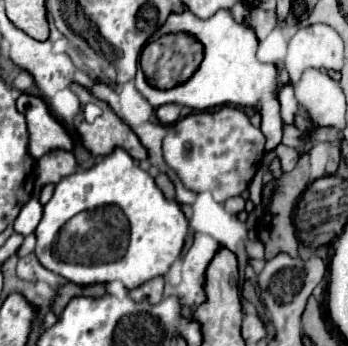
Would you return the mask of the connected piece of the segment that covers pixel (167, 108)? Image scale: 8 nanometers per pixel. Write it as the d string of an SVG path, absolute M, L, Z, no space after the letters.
M174 103L162 105L162 107L156 109L156 117L160 119L160 123L172 125L172 123L176 123L178 117L180 117L180 105L174 105Z

